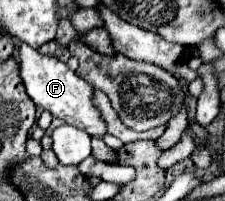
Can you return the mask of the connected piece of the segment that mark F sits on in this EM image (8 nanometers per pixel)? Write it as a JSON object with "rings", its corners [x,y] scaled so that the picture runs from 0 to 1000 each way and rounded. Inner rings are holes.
{"rings":[[[80,219],[80,279],[89,279],[89,388],[116,428],[124,478],[151,498],[160,527],[187,547],[213,547],[231,577],[391,657],[400,677],[453,687],[471,667],[471,617],[444,587],[444,557],[409,527],[409,428],[373,408],[329,348],[311,348],[276,299],[249,279],[178,269],[160,239],[133,239],[124,219]]]}

